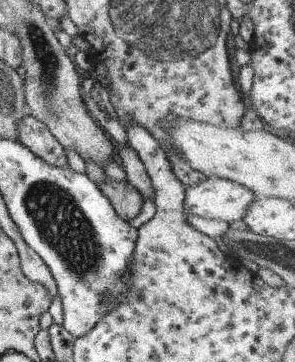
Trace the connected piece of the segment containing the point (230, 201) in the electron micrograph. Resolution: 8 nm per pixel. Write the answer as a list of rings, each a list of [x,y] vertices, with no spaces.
[[[218,177],[207,178],[198,186],[186,188],[184,207],[188,214],[202,218],[224,220],[228,224],[243,220],[246,210],[257,195],[234,181]]]

